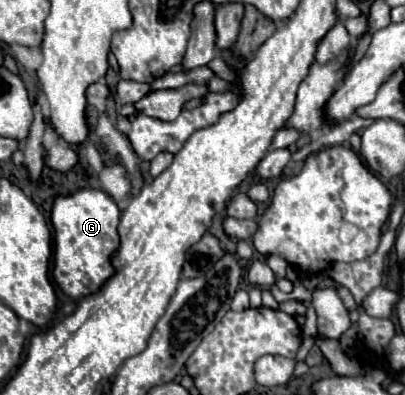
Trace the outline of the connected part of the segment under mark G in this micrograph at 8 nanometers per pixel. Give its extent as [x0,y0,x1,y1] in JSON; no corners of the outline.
[51,188,119,300]

